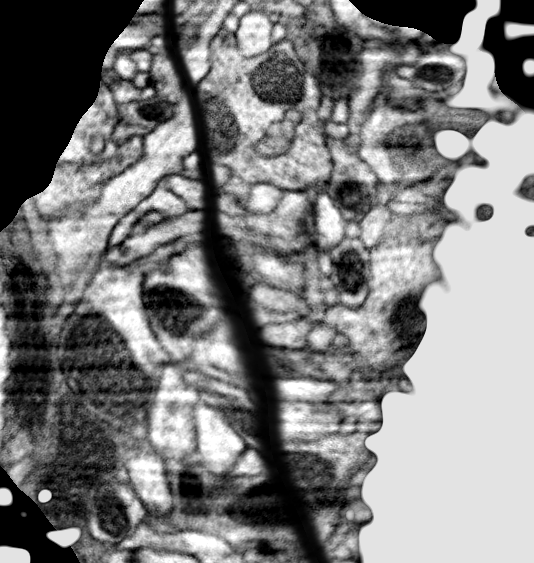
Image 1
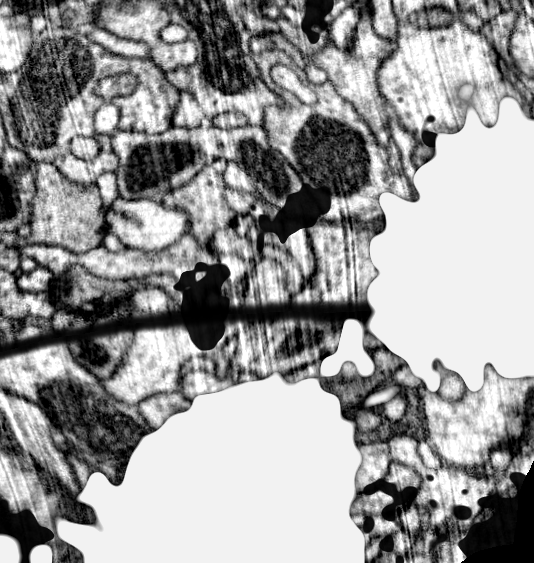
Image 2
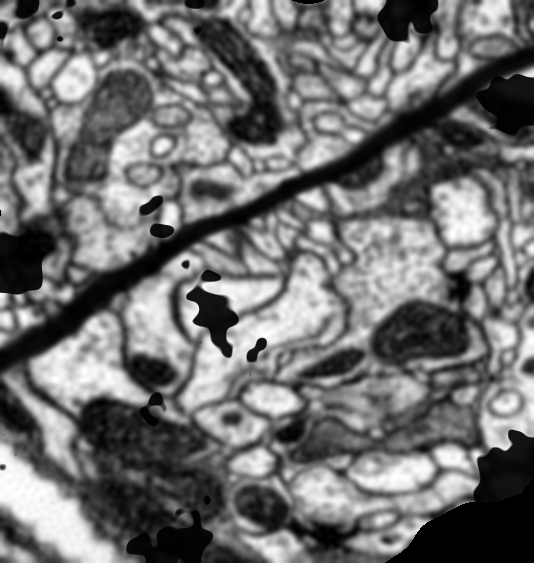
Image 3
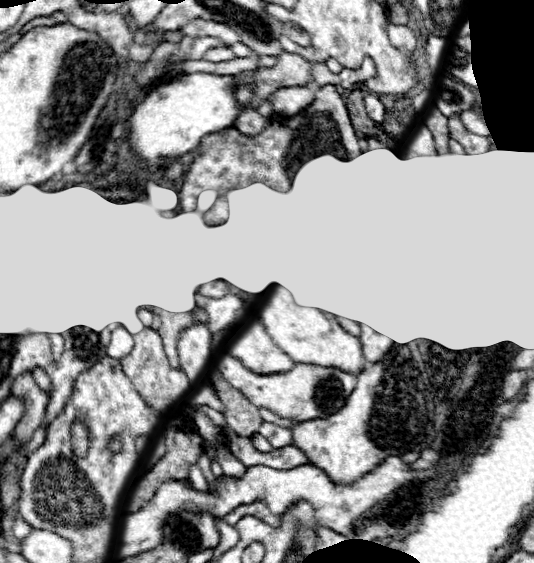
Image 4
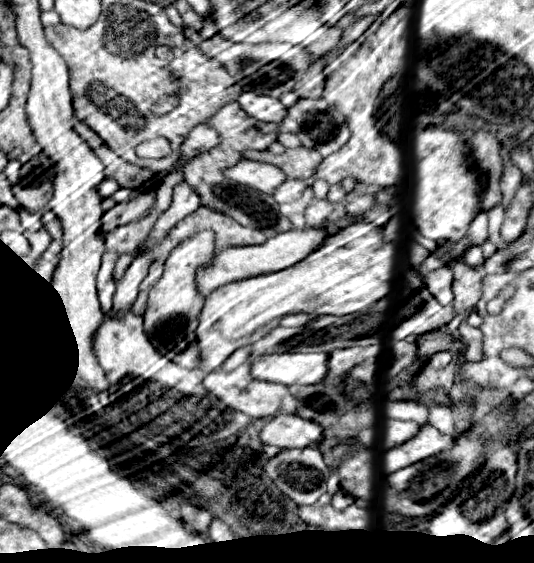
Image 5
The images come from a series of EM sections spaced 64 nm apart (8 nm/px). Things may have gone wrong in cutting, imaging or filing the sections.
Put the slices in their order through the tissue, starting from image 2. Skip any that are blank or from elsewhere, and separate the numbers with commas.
2, 3, 4, 5, 1

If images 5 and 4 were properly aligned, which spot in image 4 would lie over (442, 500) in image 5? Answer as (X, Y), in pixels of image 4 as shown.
(458, 81)

